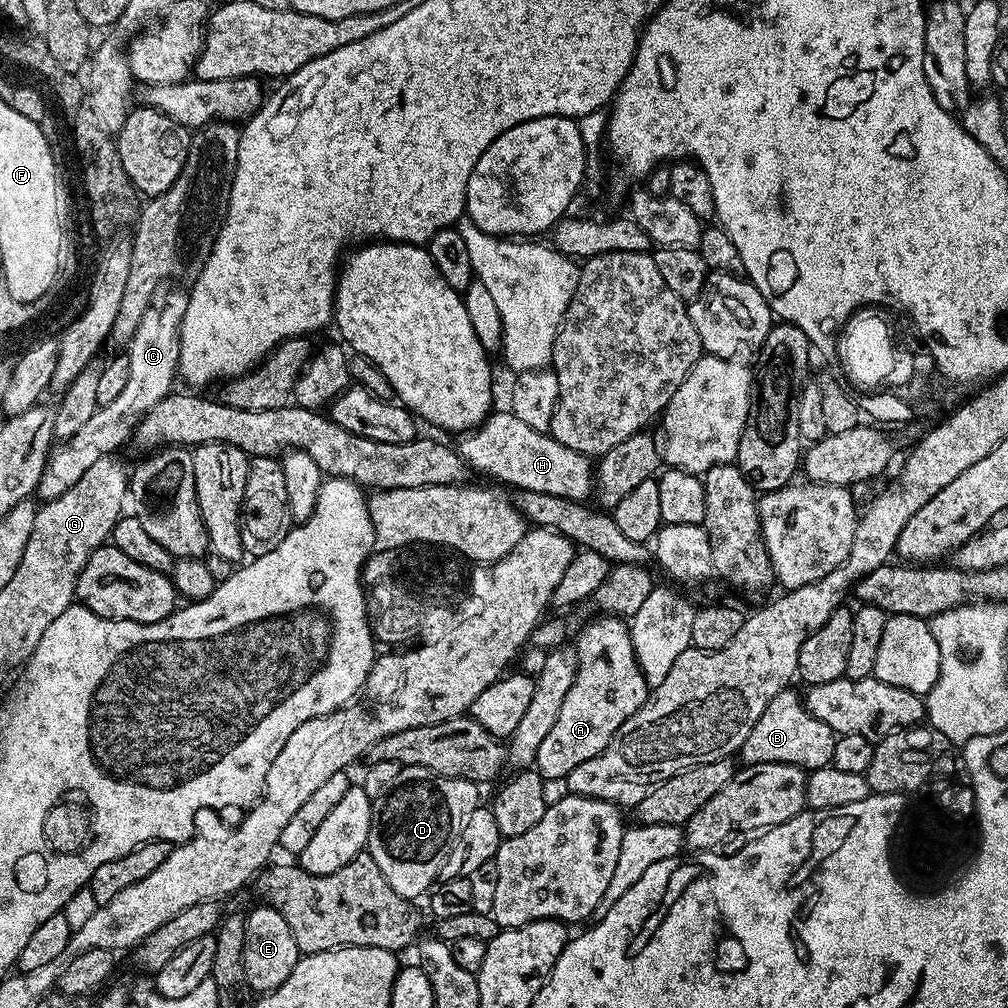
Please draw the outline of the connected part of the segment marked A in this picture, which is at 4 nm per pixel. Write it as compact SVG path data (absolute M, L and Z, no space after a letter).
M617 615L597 617L576 636L576 677L565 690L560 709L551 717L554 727L538 746L534 768L548 782L563 781L574 766L594 758L650 695L650 686L634 654L631 627Z

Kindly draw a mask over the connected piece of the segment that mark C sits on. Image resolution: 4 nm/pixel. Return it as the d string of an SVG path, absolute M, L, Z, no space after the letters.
M182 290L159 291L148 304L145 314L138 322L131 342L126 346L126 355L130 362L129 380L109 405L96 408L94 415L86 421L86 426L78 430L68 440L60 440L48 453L48 461L42 470L38 489L41 501L47 502L66 494L98 458L113 455L118 448L131 441L142 417L166 395L171 393L172 382L176 380L180 353L180 326L188 305L188 295Z

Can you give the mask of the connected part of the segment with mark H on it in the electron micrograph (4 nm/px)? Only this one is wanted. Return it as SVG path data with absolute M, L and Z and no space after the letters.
M511 410L493 411L478 428L472 429L458 444L460 457L469 469L485 472L516 490L534 490L538 494L554 494L567 500L587 501L594 492L594 464L583 451L562 446L548 432L526 426Z

